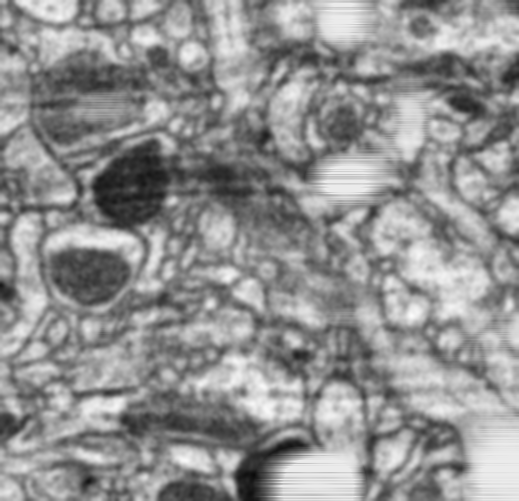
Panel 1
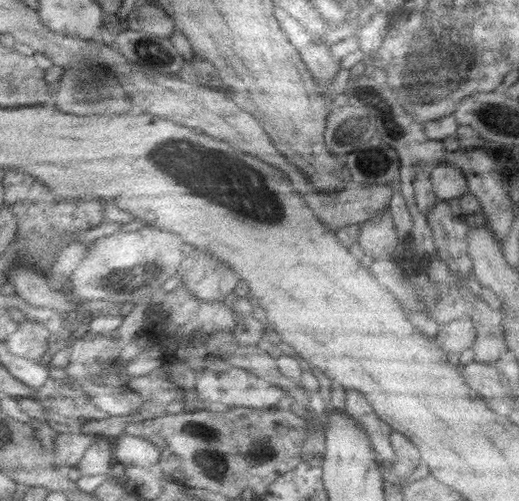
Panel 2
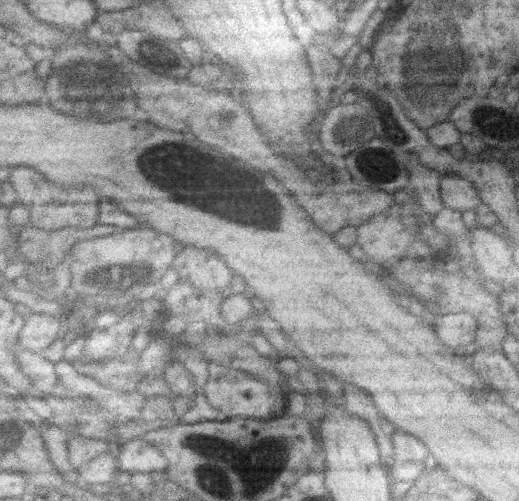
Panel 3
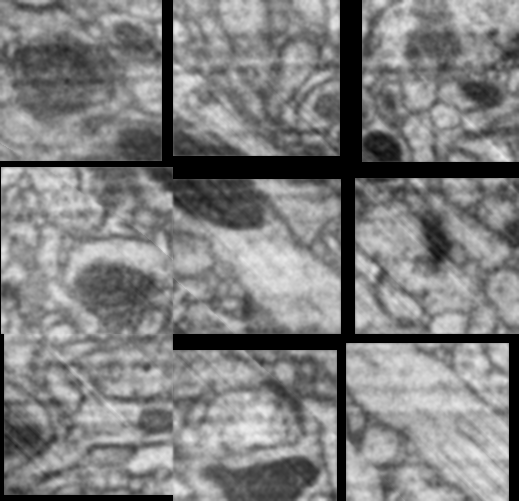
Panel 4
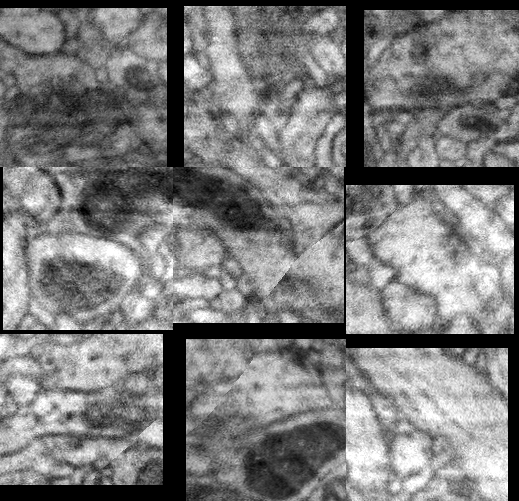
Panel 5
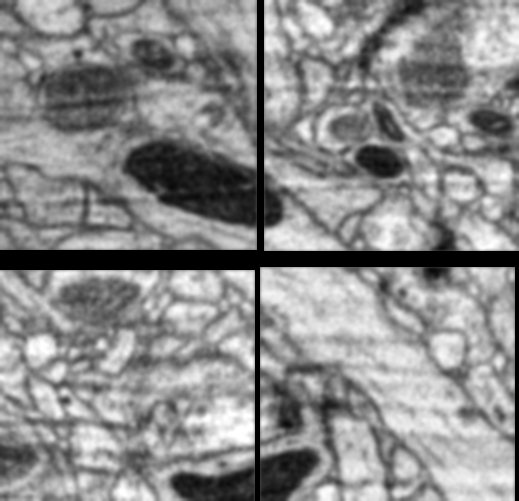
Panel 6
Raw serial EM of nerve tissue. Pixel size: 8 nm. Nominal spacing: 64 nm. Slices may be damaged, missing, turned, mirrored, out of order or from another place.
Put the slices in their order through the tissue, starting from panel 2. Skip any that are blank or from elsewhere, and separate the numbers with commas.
2, 3, 6, 4, 5, 1

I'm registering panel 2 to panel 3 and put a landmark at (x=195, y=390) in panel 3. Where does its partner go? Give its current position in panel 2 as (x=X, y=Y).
(x=193, y=384)

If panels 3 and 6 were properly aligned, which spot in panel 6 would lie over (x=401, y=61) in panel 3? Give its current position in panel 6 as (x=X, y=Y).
(x=400, y=71)

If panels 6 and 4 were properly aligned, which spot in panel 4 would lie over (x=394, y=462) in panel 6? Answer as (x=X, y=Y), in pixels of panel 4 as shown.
(x=367, y=443)

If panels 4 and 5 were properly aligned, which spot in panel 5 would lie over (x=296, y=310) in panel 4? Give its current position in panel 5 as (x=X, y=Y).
(x=321, y=291)

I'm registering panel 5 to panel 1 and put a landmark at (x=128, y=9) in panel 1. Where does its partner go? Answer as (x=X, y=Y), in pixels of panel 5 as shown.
(x=109, y=32)

